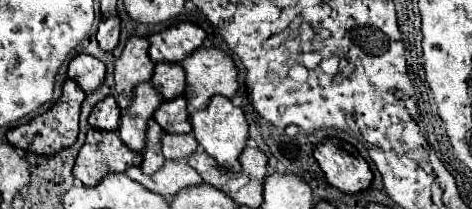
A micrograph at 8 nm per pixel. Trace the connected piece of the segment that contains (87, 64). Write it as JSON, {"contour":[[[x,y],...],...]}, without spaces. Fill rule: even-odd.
{"contour":[[[80,53],[68,65],[68,77],[74,79],[84,93],[92,93],[104,81],[104,63],[92,55]]]}

